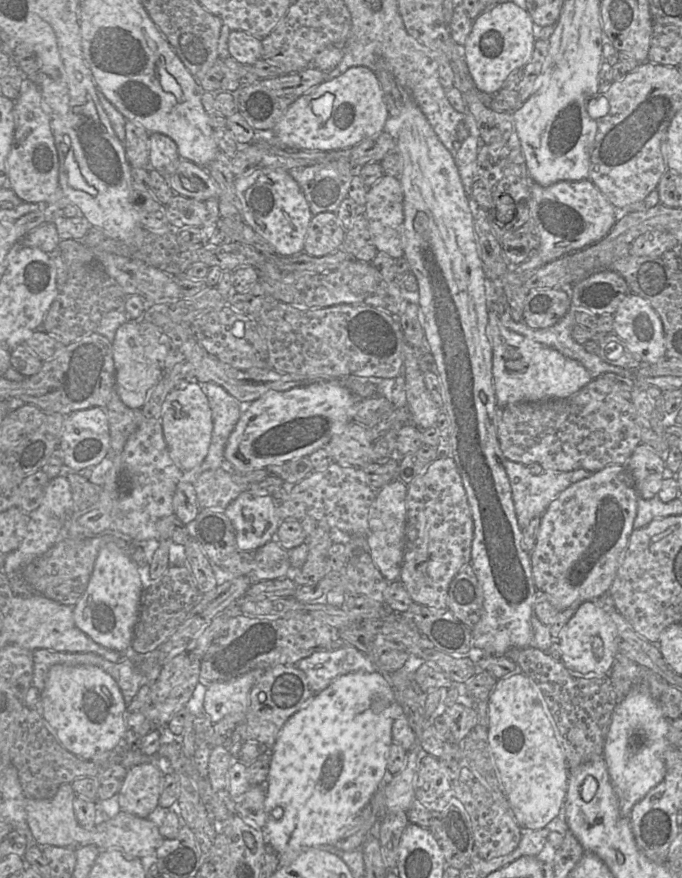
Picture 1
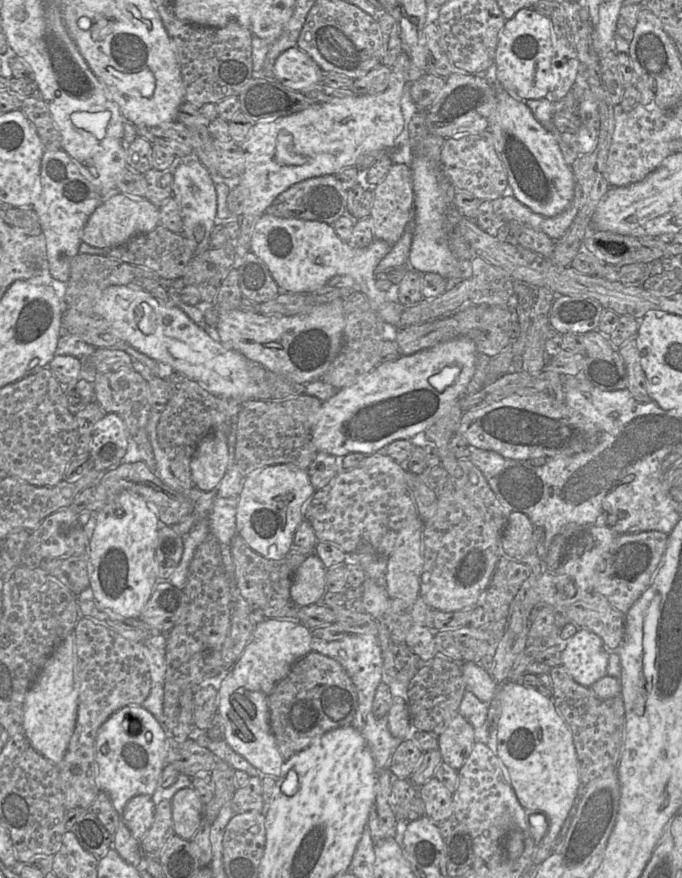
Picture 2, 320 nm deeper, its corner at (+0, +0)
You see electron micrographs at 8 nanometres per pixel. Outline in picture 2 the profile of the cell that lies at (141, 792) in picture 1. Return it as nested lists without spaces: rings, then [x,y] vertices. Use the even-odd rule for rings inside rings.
[[[137,795],[125,805],[123,818],[132,835],[141,840],[150,829],[155,812],[155,803],[152,796]]]

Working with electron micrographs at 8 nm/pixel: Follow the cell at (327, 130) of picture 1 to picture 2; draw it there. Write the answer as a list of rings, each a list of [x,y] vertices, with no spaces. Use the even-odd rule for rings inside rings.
[[[402,51],[391,67],[389,86],[382,93],[356,95],[329,103],[318,102],[295,114],[253,124],[249,136],[239,144],[245,156],[244,170],[238,179],[238,184],[244,189],[244,211],[239,216],[240,234],[236,239],[233,268],[238,270],[245,255],[251,251],[252,232],[261,216],[280,193],[305,179],[334,175],[343,168],[355,166],[359,158],[373,151],[394,148],[397,138],[404,129],[401,101],[404,86],[409,80],[410,68],[410,58]]]

